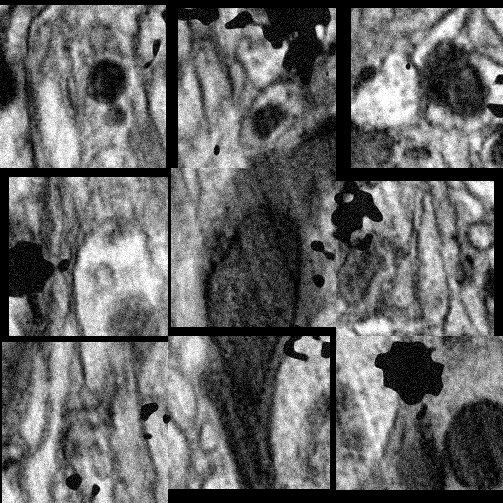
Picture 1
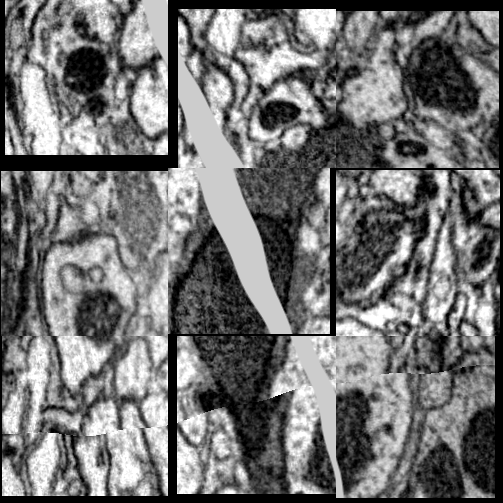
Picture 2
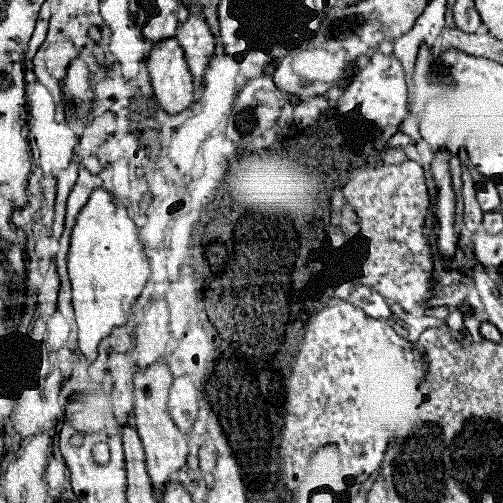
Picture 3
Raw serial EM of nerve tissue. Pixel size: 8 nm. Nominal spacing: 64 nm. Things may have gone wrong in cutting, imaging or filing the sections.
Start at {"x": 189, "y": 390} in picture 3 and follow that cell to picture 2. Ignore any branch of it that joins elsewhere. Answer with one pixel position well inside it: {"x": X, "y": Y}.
{"x": 160, "y": 417}

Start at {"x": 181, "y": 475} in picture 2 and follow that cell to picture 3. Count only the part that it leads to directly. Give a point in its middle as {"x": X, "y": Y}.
{"x": 167, "y": 449}

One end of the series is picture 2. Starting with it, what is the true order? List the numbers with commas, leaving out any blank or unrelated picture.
2, 1, 3

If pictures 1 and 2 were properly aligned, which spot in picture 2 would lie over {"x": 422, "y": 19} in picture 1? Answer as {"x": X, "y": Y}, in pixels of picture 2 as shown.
{"x": 406, "y": 19}

